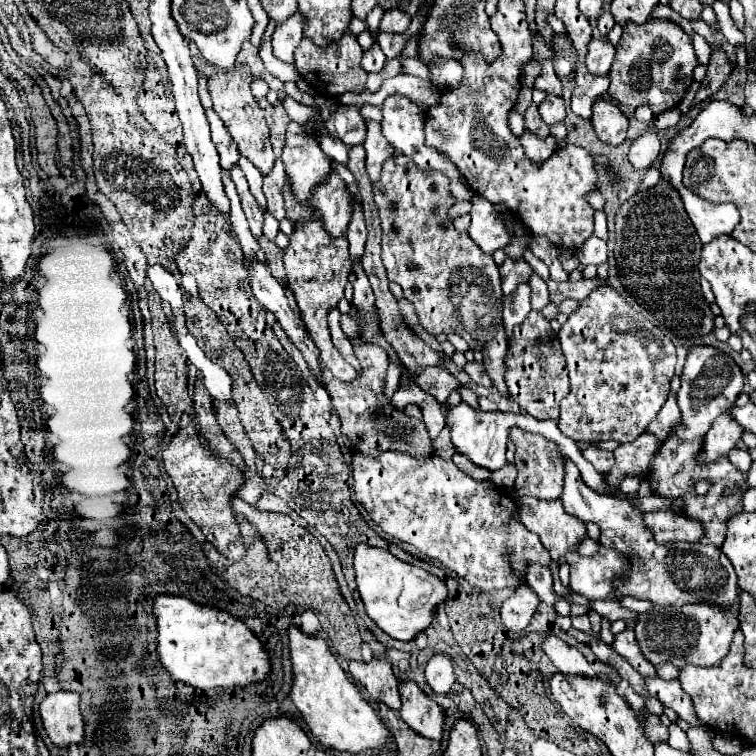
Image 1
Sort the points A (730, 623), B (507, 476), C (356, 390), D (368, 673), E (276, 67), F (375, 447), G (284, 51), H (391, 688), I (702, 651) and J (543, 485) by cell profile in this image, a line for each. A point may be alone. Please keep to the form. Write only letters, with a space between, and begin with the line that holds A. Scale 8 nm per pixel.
A I
B
C F
D H
E
G
J

